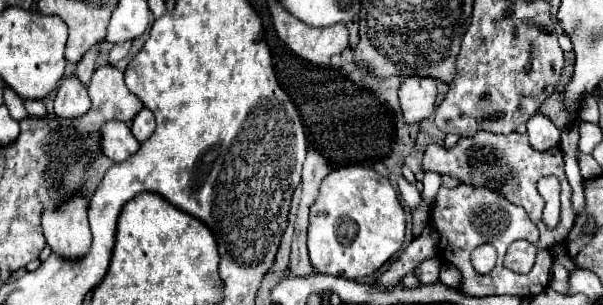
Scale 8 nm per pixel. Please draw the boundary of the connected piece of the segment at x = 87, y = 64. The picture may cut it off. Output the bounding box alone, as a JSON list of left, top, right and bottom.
[76,46,100,86]

